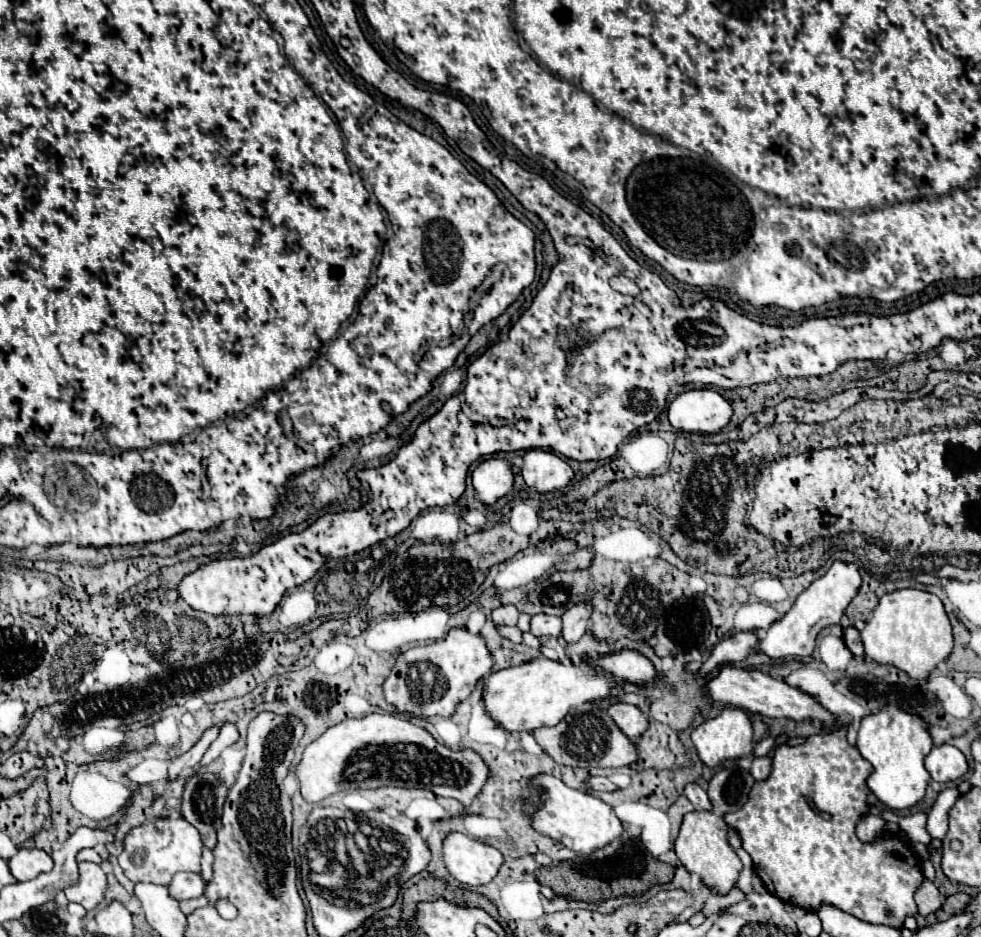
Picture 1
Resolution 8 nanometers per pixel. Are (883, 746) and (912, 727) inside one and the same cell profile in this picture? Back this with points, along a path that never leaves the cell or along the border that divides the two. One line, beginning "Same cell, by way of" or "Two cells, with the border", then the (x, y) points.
Same cell, by way of (905, 744)

